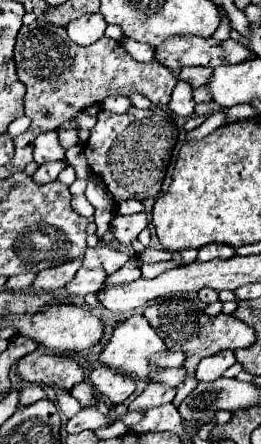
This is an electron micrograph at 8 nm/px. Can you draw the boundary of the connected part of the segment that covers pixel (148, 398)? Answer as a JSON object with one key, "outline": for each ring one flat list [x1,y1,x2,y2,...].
{"outline":[[154,382,154,384,148,384,146,390,136,400,132,400,128,408,130,410,150,410,154,406,162,406,162,404,172,402,174,396,176,396,176,388]]}

